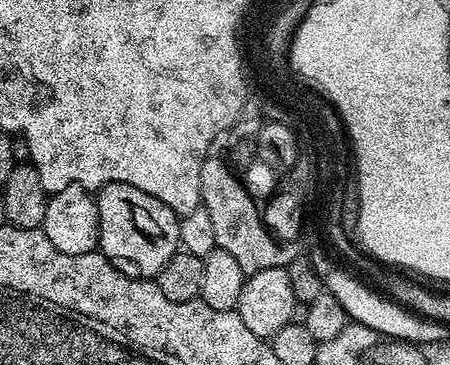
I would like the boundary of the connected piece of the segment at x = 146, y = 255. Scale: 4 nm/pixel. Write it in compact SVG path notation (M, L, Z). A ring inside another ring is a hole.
M112 182L99 191L96 200L101 233L99 250L106 258L126 267L134 266L138 275L156 276L179 252L179 215L155 196L139 192L131 184Z

